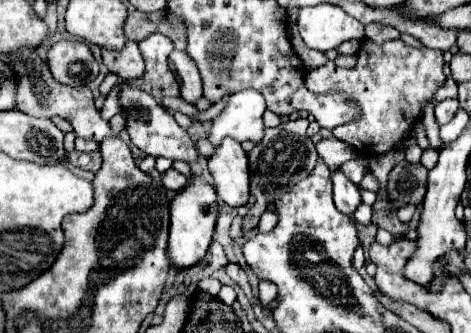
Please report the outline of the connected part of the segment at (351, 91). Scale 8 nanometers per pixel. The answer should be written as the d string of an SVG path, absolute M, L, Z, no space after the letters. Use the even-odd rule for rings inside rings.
M366 38L362 40L356 56L358 62L354 68L338 68L330 60L320 68L310 70L306 74L306 88L318 94L328 94L332 90L348 92L348 98L356 102L356 106L362 110L362 116L356 118L356 122L338 126L332 134L334 138L356 148L358 154L370 158L374 154L402 146L404 138L416 126L422 108L434 100L434 94L446 80L442 72L444 58L440 50L430 50L424 46L418 50L404 44L400 38L382 44Z

